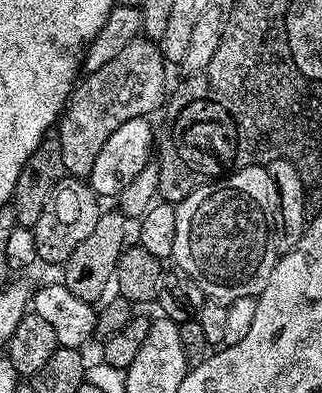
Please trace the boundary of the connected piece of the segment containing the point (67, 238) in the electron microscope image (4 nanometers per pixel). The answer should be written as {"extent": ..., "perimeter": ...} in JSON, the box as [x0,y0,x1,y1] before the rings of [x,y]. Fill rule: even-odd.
{"extent":[34,175,101,266],"perimeter":[[[70,175],[49,191],[49,199],[45,199],[45,211],[41,211],[41,219],[37,219],[34,225],[35,242],[37,243],[37,255],[39,261],[62,266],[63,262],[73,255],[73,251],[93,231],[101,212],[100,198],[92,191],[86,180]]]}

